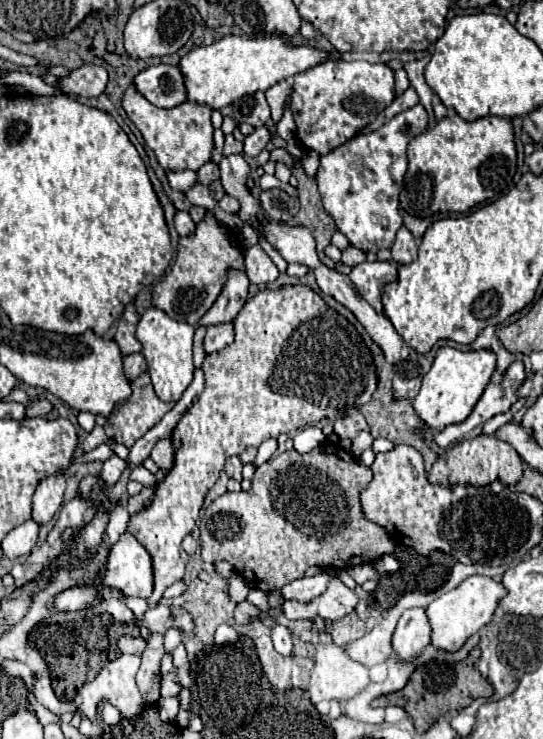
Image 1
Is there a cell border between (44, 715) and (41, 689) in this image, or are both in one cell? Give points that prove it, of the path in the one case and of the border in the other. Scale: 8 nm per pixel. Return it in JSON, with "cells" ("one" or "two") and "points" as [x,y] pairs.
{"cells":"two","points":[[29,692],[33,694],[39,704],[48,708],[53,714],[60,715]]}

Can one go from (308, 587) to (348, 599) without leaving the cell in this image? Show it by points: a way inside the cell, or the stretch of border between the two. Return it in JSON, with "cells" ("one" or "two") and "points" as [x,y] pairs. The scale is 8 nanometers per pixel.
{"cells":"two","points":[[286,601],[290,600],[308,604],[311,600],[316,599],[316,597],[325,592],[331,580],[338,578]]}

